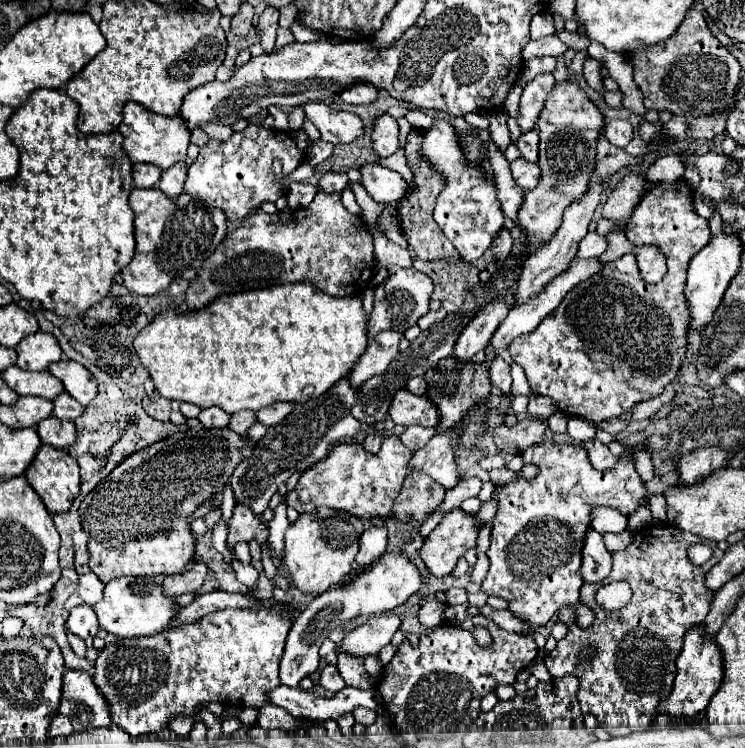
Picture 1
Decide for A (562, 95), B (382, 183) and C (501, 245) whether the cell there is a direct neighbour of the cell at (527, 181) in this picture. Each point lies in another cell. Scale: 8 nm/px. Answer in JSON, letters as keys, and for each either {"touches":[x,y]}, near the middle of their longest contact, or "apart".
{"A":{"touches":[539,178]},"B":"apart","C":"apart"}

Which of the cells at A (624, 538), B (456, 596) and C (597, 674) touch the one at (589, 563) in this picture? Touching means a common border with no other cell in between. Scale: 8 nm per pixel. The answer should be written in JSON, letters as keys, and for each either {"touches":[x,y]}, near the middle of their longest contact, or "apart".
{"A":{"touches":[604,545]},"B":"apart","C":{"touches":[611,568]}}

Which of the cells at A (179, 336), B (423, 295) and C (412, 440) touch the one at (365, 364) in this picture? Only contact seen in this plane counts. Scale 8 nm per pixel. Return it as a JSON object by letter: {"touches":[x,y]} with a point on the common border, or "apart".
{"A":{"touches":[358,359]},"B":{"touches":[385,330]},"C":"apart"}

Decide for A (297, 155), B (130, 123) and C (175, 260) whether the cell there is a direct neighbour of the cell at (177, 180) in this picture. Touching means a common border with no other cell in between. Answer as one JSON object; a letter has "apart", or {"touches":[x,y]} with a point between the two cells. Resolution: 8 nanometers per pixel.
{"A":{"touches":[185,179]},"B":{"touches":[173,165]},"C":{"touches":[168,195]}}

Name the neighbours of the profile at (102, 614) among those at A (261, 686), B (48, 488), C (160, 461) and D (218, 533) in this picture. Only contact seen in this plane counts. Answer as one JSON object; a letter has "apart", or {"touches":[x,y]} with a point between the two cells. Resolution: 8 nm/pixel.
{"A":{"touches":[147,635]},"B":"apart","C":{"touches":[128,576]},"D":"apart"}

